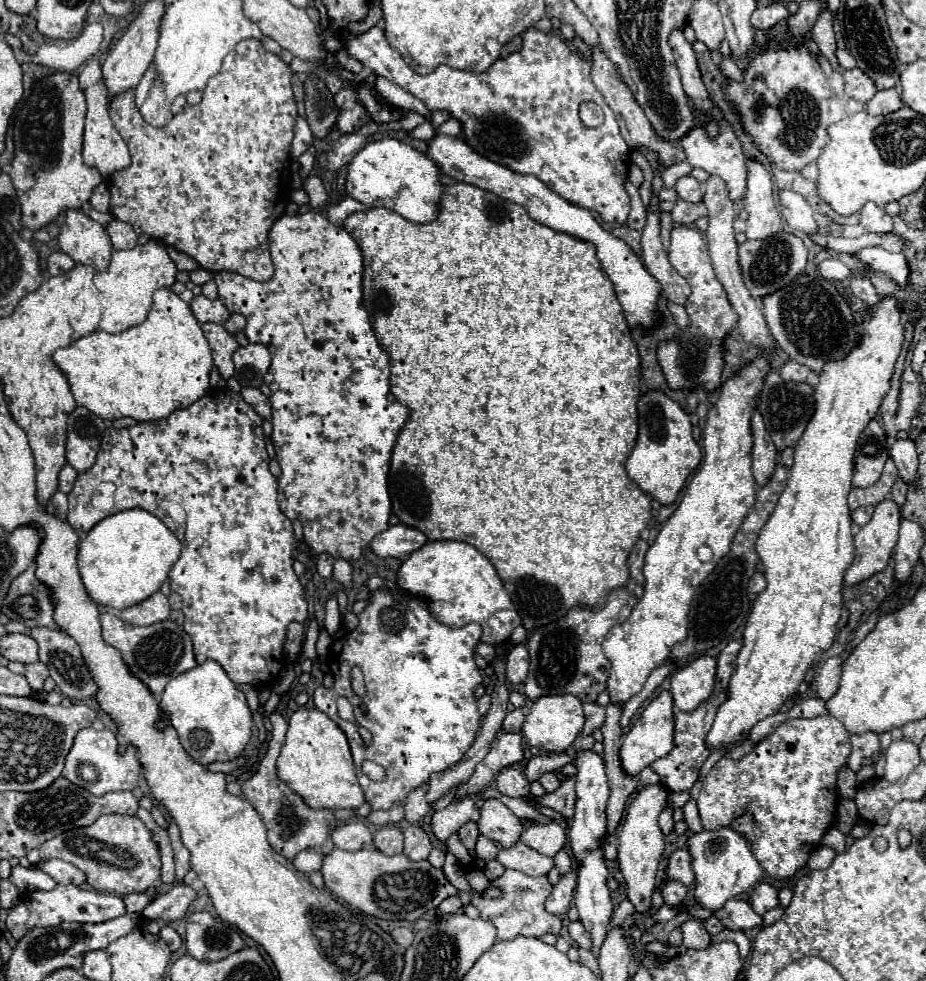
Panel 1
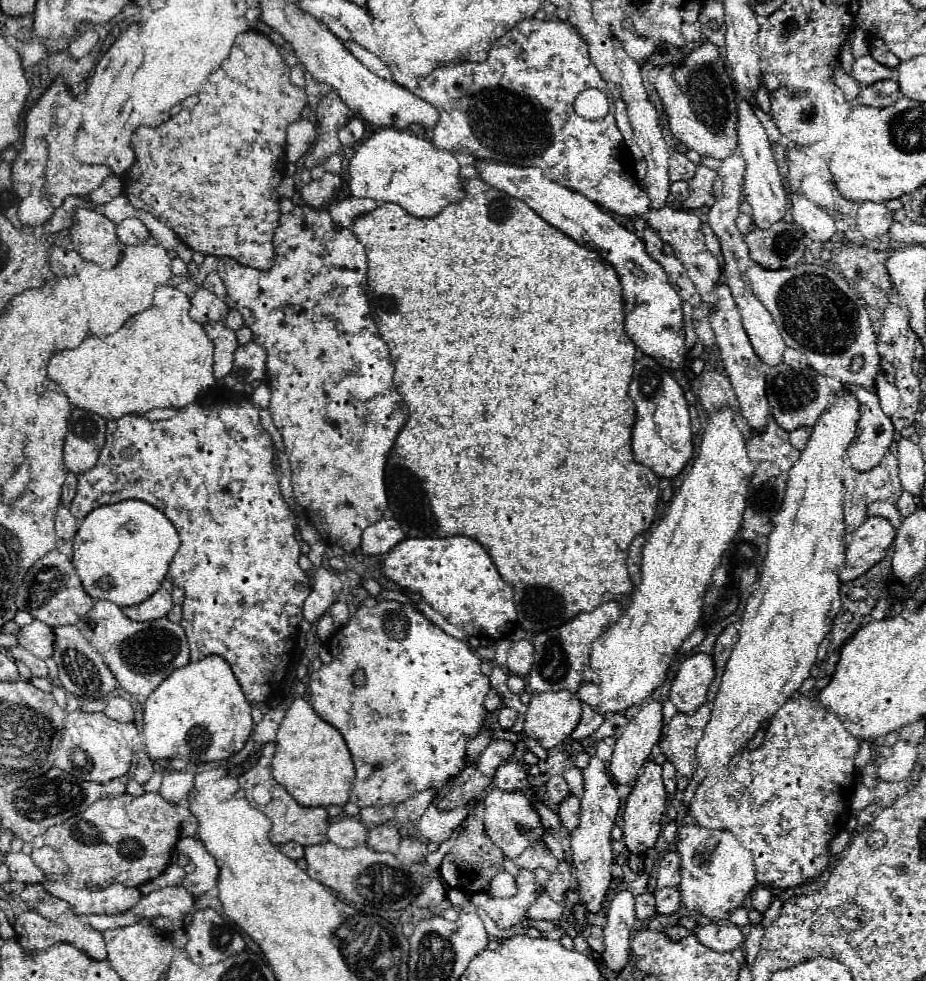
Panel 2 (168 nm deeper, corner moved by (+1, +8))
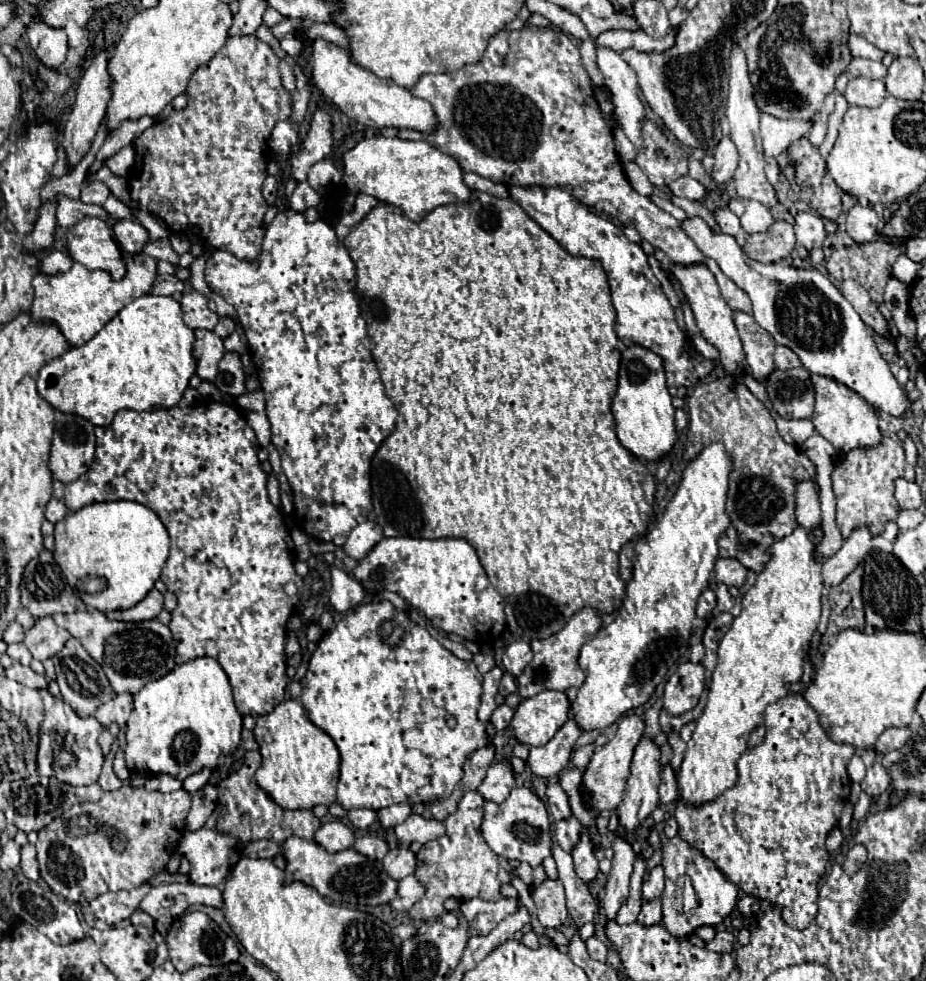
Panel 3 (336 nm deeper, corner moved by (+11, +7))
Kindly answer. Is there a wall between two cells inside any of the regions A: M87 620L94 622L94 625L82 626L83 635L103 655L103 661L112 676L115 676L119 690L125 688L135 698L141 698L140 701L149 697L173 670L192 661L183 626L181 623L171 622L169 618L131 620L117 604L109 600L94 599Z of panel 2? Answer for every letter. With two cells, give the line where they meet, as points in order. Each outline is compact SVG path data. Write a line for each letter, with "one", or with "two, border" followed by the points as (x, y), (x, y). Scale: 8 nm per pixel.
A: one

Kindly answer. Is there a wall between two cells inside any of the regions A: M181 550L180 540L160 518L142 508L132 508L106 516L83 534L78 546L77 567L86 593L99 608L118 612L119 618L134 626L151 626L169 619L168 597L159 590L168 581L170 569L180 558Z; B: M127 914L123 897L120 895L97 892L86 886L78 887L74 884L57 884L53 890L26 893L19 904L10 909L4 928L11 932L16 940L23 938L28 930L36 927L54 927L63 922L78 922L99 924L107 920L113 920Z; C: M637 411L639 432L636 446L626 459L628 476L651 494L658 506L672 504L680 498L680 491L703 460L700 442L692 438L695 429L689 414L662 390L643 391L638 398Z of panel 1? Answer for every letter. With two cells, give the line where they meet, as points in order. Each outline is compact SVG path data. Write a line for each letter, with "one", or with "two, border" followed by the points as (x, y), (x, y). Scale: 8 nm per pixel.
A: two, border (158, 592), (155, 591), (138, 603), (125, 607), (118, 612)
B: one
C: one

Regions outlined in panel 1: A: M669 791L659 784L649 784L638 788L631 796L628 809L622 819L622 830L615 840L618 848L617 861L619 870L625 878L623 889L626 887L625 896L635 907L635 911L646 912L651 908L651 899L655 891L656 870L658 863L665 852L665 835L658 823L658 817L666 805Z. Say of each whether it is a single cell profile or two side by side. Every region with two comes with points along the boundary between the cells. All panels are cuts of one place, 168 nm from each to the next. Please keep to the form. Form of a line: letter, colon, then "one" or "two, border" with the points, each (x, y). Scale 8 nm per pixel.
A: one

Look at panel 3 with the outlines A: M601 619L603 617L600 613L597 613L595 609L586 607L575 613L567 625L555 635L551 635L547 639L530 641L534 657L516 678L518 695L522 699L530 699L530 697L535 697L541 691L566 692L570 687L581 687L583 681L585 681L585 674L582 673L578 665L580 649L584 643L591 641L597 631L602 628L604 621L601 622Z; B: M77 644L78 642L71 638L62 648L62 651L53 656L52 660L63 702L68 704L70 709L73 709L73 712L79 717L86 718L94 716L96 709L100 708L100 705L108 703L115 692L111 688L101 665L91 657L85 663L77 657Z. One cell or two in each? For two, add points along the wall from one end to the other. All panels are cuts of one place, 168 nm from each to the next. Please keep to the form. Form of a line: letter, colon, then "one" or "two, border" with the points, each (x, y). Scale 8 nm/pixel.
A: one
B: one

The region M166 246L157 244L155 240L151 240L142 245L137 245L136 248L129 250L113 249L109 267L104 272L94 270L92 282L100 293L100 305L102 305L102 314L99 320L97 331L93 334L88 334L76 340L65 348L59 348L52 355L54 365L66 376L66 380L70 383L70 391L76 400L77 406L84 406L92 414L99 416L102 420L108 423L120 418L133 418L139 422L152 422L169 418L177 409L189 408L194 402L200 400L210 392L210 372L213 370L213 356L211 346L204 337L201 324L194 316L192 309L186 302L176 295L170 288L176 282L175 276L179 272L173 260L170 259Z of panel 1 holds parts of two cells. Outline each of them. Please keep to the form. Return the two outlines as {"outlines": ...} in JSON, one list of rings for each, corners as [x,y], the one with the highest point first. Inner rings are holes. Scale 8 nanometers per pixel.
{"outlines":[[[[151,240],[129,250],[113,249],[109,267],[104,272],[94,270],[92,282],[100,293],[102,314],[97,331],[116,334],[146,320],[153,303],[153,295],[159,288],[171,288],[179,272],[170,259],[166,246]]],[[[159,288],[154,293],[150,312],[141,324],[116,334],[94,331],[70,346],[56,350],[52,355],[52,361],[70,383],[70,391],[77,406],[84,406],[108,423],[127,416],[139,422],[164,420],[177,409],[189,408],[206,396],[211,389],[211,346],[190,306],[170,288]]]]}

